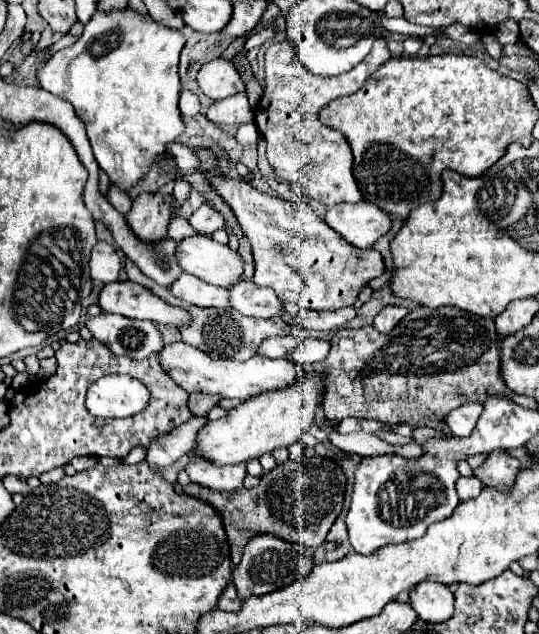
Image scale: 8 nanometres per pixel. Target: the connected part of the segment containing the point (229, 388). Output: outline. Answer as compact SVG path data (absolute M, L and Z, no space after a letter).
M175 342L167 344L163 352L159 352L159 360L165 368L165 372L189 394L191 392L205 392L205 394L221 394L223 398L253 398L263 392L283 390L293 384L297 384L303 378L303 370L299 364L287 358L265 358L265 356L251 356L245 362L233 362L233 360L211 360L205 352L199 352L197 348L191 348L189 344Z

